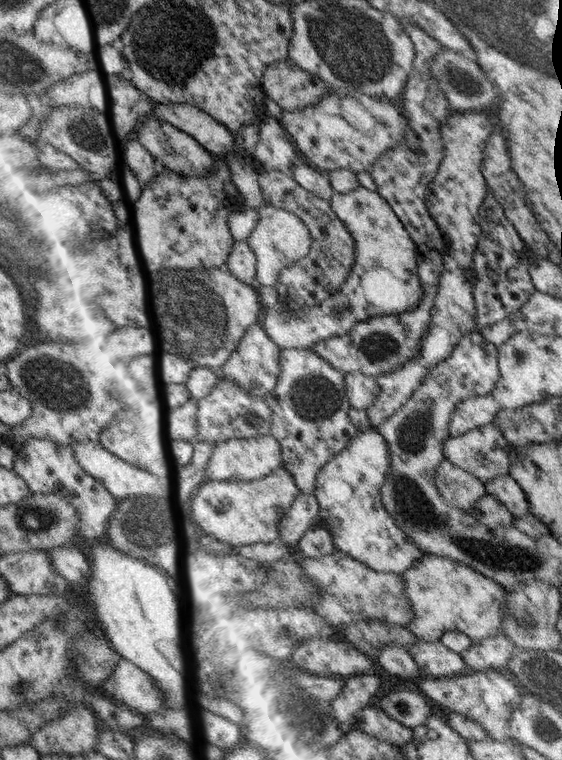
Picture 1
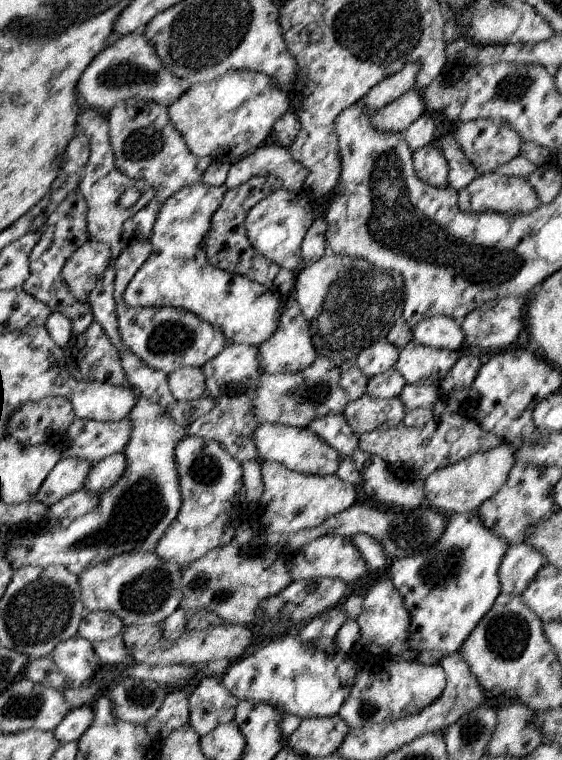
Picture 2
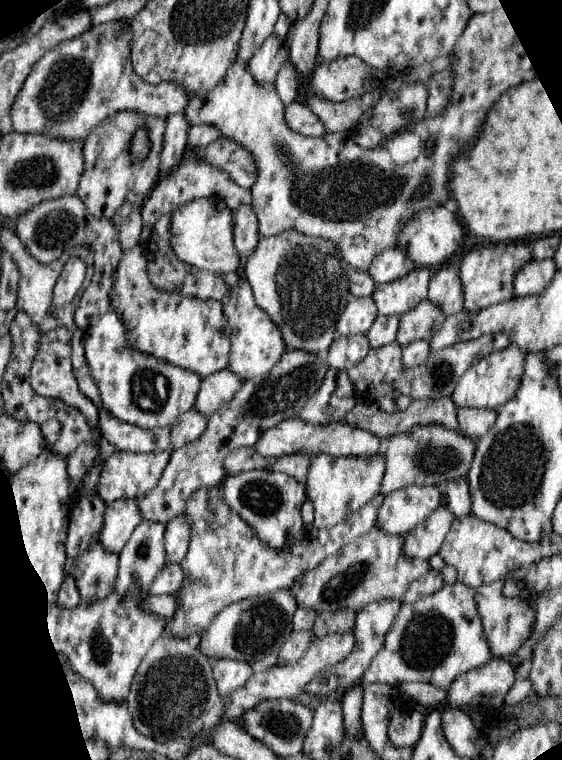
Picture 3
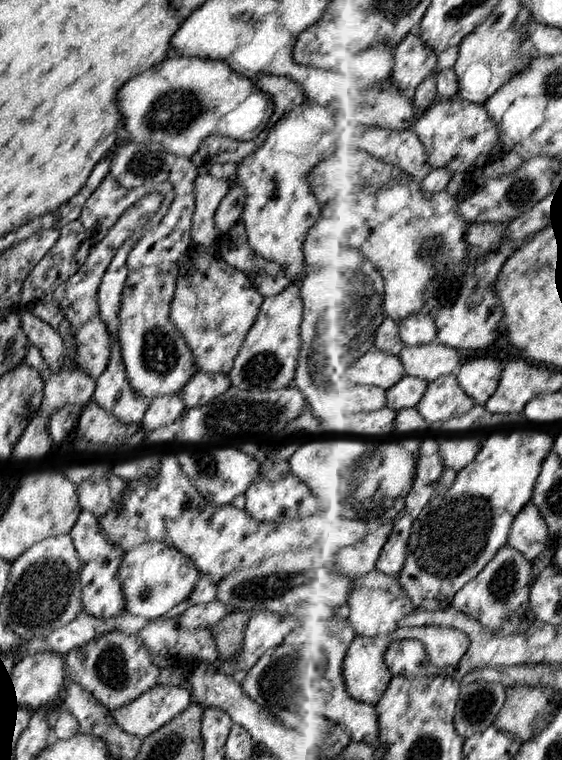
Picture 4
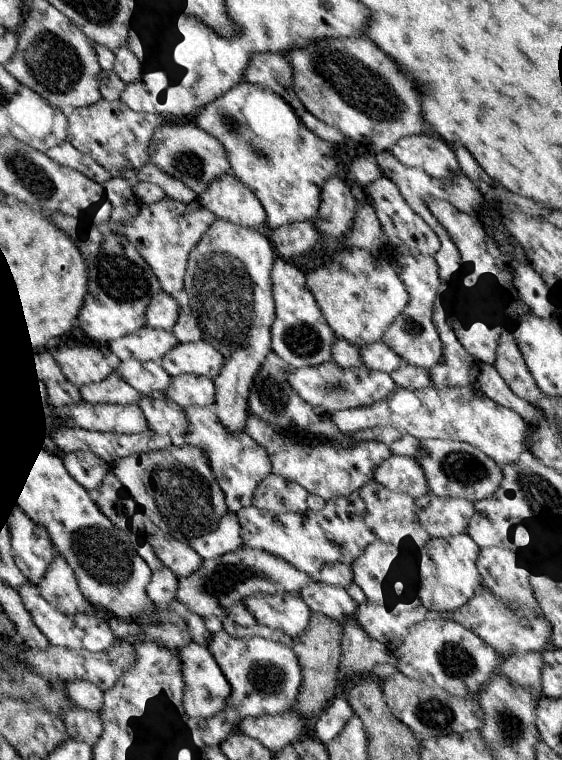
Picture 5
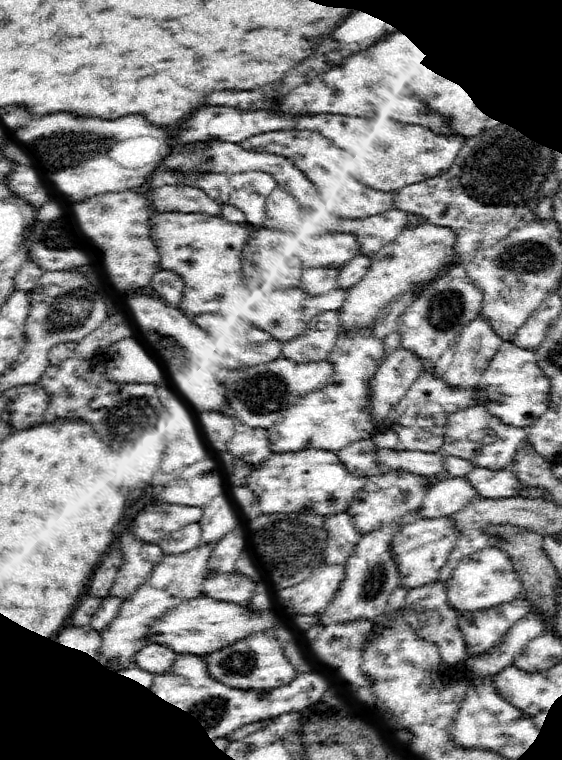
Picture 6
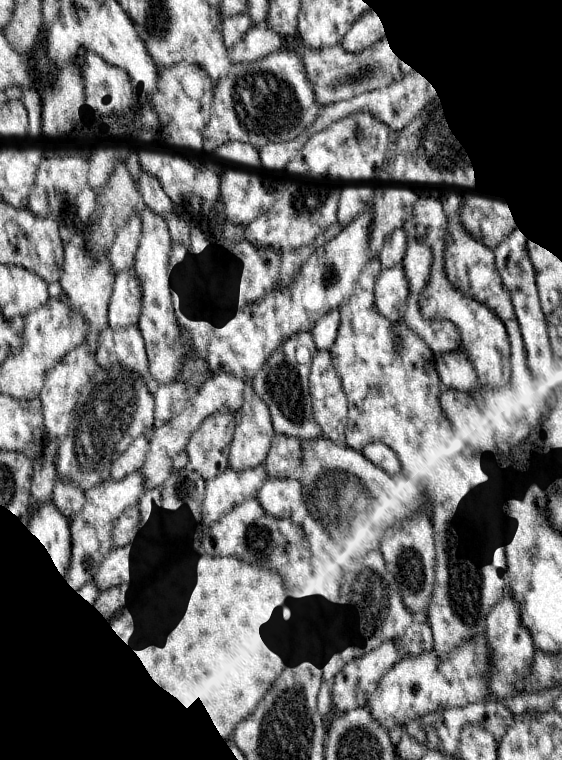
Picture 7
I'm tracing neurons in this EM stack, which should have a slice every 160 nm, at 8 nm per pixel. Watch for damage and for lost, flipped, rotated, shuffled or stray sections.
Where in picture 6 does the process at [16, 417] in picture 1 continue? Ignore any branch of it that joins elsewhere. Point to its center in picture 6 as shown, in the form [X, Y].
[140, 559]

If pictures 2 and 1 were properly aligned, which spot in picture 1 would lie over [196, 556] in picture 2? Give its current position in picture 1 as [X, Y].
[358, 564]

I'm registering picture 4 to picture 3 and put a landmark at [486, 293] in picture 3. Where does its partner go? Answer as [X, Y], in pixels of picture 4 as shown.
[506, 408]

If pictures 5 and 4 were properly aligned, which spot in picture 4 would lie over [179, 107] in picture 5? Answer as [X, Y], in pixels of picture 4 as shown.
[383, 105]

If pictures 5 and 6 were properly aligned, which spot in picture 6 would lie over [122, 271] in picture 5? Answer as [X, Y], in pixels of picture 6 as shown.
[112, 424]

